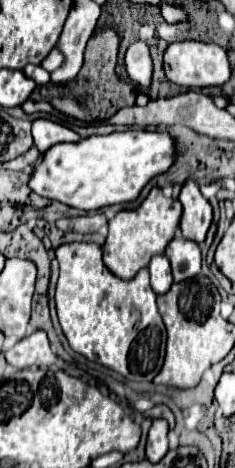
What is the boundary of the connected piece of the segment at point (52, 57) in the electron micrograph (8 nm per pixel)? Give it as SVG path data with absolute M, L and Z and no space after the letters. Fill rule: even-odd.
M54 47L54 49L52 49L52 53L42 61L42 67L46 67L46 71L48 71L48 73L52 73L52 71L60 69L62 65L64 65L64 55L62 55L62 51L60 51L58 47Z

